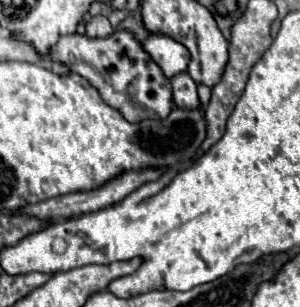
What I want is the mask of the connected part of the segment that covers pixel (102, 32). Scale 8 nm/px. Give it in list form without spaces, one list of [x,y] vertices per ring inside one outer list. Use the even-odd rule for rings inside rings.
[[[93,16],[93,20],[85,24],[85,36],[89,38],[105,38],[111,34],[113,34],[113,28],[105,16]]]

